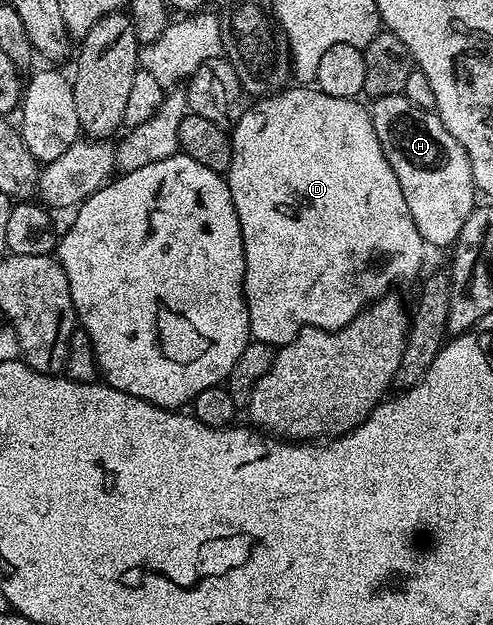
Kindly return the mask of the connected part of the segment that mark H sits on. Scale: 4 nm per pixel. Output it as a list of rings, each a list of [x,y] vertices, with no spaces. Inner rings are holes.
[[[402,93],[374,99],[369,109],[373,120],[373,132],[377,132],[377,140],[397,176],[397,184],[401,184],[405,204],[409,204],[413,224],[417,224],[417,232],[428,247],[454,247],[461,236],[461,228],[465,228],[465,220],[469,220],[472,210],[477,205],[475,177],[465,148],[461,148],[459,141],[447,131],[445,124],[434,110],[417,108],[417,104],[413,104]]]

